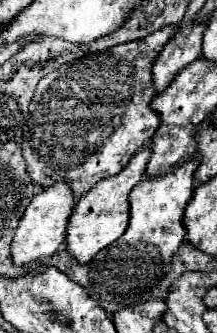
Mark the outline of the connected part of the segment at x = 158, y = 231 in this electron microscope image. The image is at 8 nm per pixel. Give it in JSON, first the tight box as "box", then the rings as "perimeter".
{"box":[87,157,199,315],"perimeter":[[[195,157],[187,161],[187,165],[175,169],[175,173],[163,177],[163,181],[151,181],[151,185],[147,185],[147,181],[139,181],[133,187],[129,195],[131,219],[127,231],[95,255],[87,273],[93,299],[97,299],[109,315],[123,307],[147,303],[157,297],[163,301],[167,299],[175,277],[173,271],[169,271],[169,261],[185,239],[181,217],[189,197],[193,195],[193,171],[197,165],[199,159]]]}

